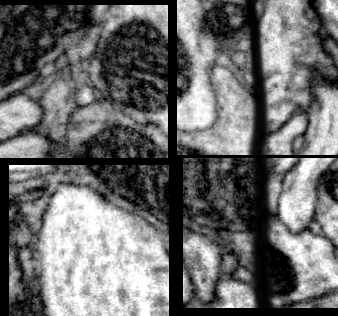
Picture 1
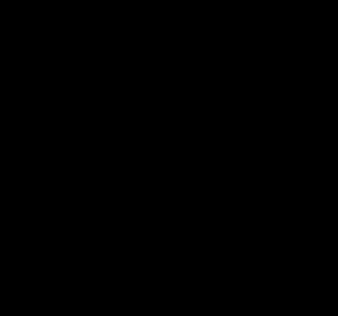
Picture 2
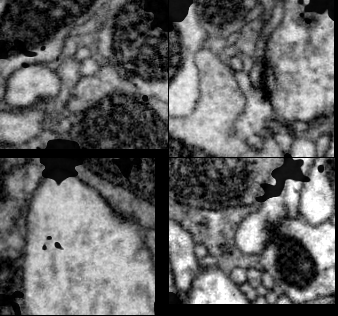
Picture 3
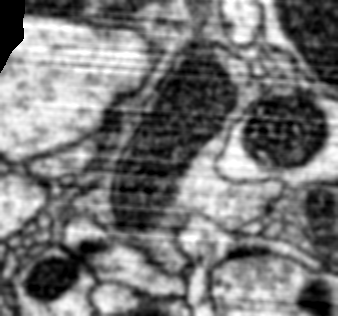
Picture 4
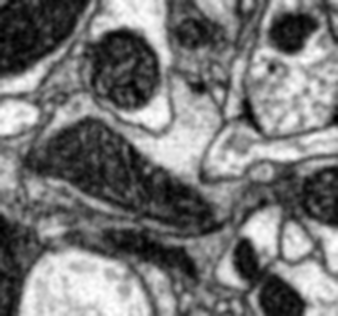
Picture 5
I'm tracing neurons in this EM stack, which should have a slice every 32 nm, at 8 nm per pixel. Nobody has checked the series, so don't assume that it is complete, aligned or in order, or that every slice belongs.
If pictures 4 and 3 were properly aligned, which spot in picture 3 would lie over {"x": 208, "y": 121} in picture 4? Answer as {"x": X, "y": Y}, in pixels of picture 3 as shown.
{"x": 139, "y": 116}

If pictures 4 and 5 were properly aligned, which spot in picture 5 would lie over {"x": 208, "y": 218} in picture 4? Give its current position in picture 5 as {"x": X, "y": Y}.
{"x": 212, "y": 142}

